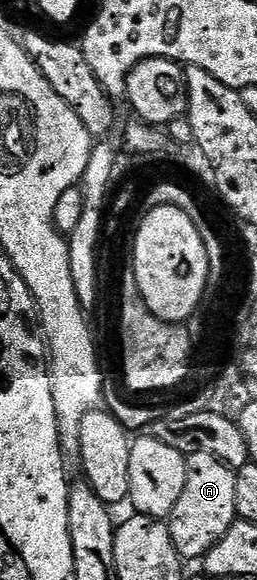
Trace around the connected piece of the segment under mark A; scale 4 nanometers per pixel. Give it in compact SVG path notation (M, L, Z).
M195 453L188 456L183 493L173 514L167 520L173 543L182 560L200 560L234 524L238 518L235 505L236 480L234 468L220 463L215 457L211 457L211 453Z

